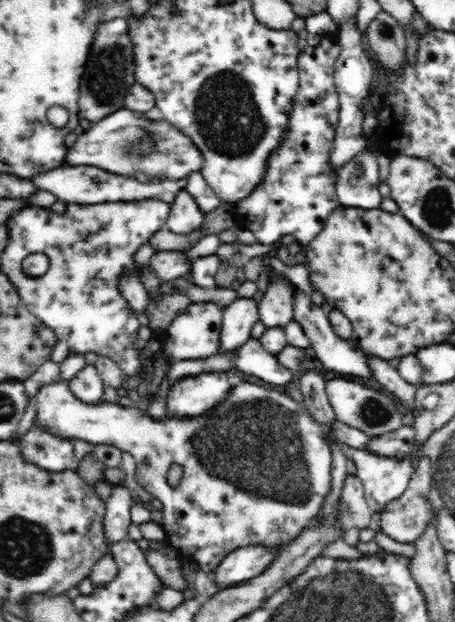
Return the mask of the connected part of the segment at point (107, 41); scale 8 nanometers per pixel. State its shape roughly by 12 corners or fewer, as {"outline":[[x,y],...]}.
{"outline":[[125,17],[96,28],[79,88],[79,116],[122,109],[135,82]]}

